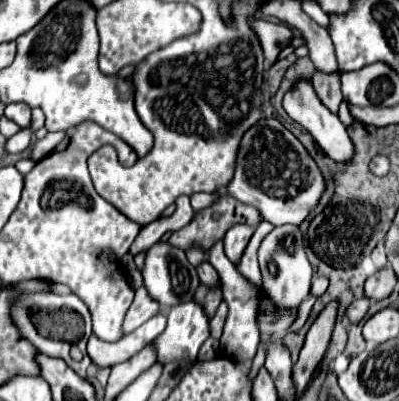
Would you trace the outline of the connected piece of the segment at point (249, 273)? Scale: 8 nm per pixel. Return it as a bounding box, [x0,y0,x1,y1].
[237,221,273,291]

